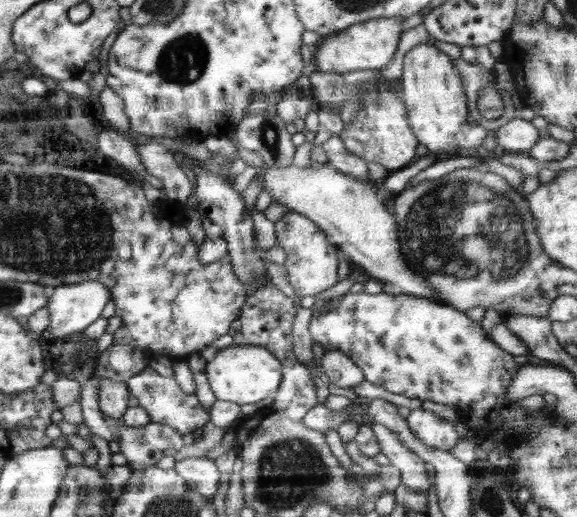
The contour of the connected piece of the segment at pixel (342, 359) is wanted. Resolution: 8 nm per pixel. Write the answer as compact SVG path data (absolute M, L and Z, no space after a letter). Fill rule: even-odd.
M327 351L320 361L325 375L333 385L351 389L363 383L363 370L357 367L357 364L353 363L342 351Z

